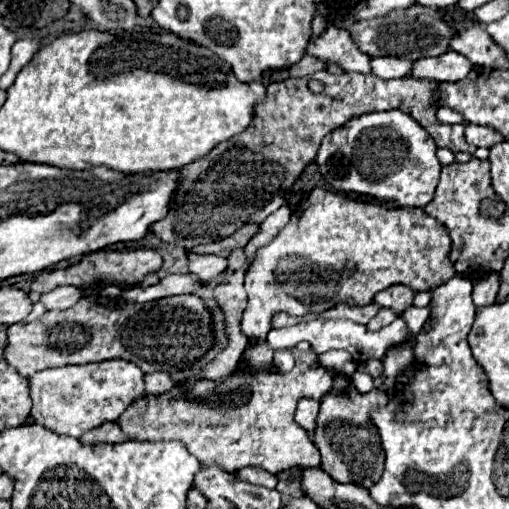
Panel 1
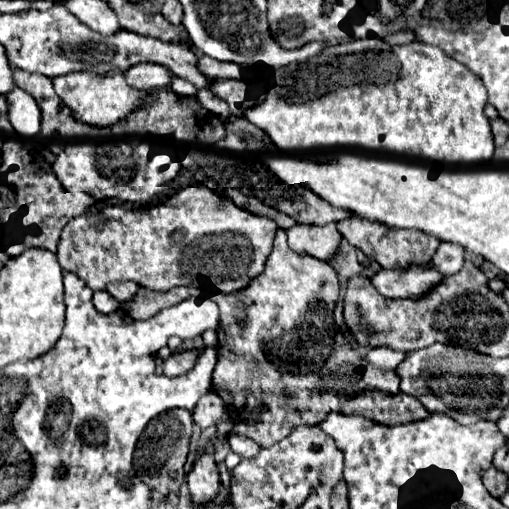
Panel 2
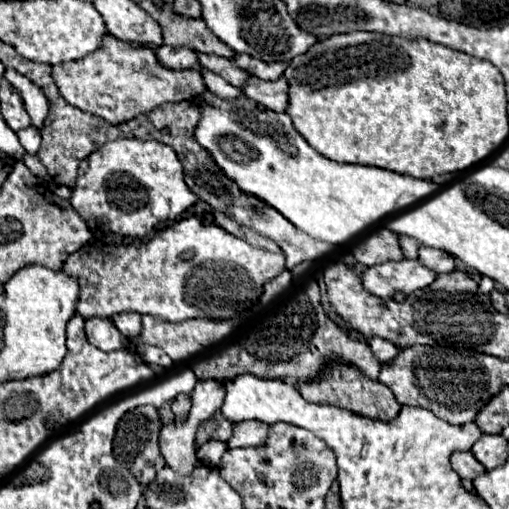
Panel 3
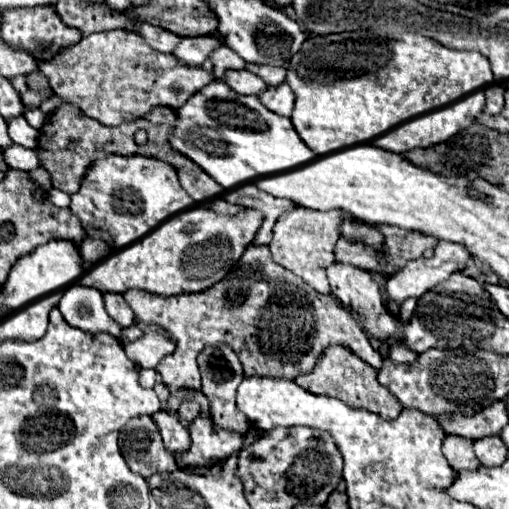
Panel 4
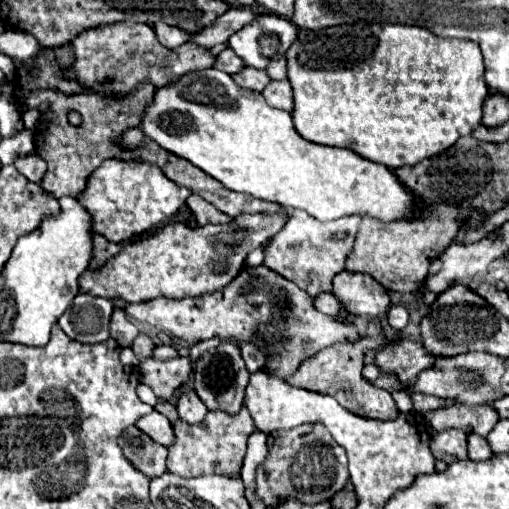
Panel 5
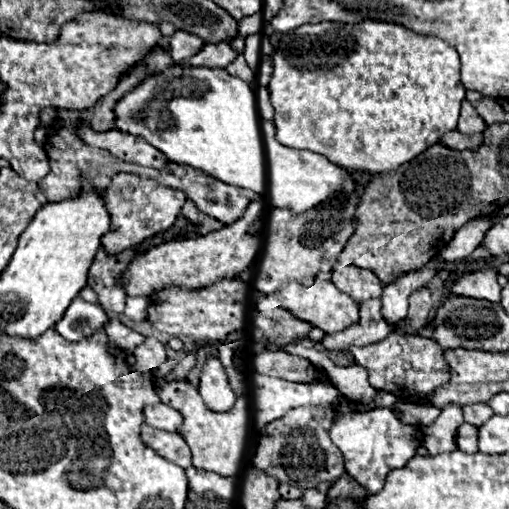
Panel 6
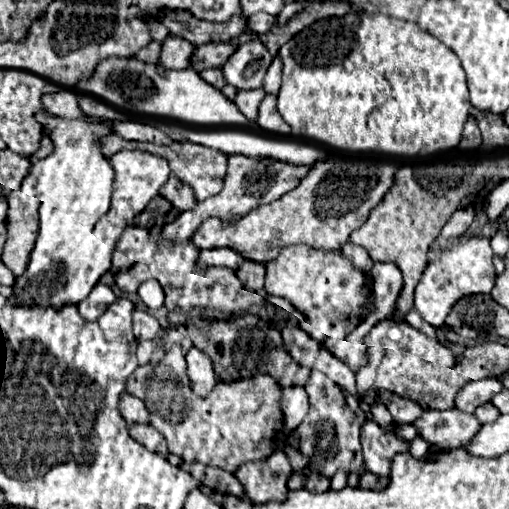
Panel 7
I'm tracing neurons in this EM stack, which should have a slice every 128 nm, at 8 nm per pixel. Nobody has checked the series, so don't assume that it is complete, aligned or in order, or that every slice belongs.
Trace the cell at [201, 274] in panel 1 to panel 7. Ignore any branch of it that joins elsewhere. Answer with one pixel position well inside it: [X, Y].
[337, 194]

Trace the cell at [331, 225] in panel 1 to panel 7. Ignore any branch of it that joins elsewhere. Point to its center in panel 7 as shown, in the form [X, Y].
[250, 183]

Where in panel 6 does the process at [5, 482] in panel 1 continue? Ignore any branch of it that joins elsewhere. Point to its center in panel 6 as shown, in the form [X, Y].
[467, 440]

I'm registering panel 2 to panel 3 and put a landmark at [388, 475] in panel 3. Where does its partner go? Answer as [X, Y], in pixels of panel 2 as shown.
[403, 475]

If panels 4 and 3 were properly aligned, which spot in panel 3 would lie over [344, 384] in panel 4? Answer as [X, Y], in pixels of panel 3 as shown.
[338, 377]

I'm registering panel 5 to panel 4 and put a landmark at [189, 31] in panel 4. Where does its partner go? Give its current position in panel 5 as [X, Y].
[184, 21]

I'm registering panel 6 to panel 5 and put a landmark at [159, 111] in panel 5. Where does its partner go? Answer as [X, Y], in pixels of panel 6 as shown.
[168, 115]

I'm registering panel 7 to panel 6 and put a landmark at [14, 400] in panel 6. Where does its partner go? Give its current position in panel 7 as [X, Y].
[31, 391]

